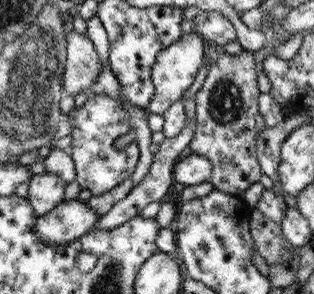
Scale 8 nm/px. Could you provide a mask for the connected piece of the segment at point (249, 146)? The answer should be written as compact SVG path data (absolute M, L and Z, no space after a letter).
M243 49L239 55L221 54L215 61L213 81L205 79L195 95L197 129L188 145L188 152L207 157L213 165L210 182L214 189L230 195L242 196L244 191L261 179L261 165L257 159L257 132L267 128L259 113L257 60L252 52Z

